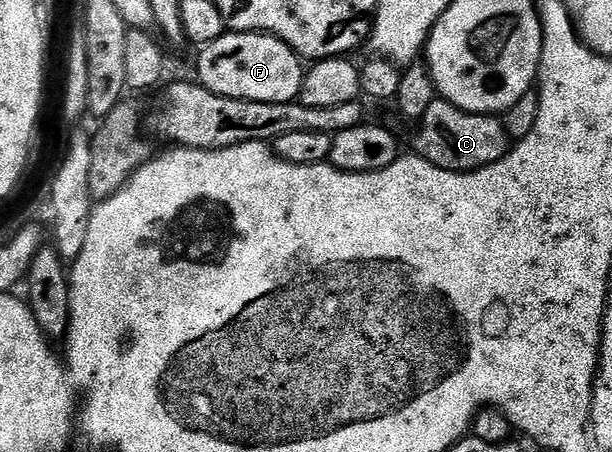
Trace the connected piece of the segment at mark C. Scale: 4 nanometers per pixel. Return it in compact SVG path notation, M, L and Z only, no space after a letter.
M438 99L432 103L432 107L428 107L428 111L422 116L421 121L417 122L416 129L418 129L418 134L414 137L413 152L417 156L423 157L425 161L433 161L442 169L457 173L467 173L473 169L496 163L512 145L511 138L506 136L506 128L502 126L502 122L497 116L469 113L452 103Z

